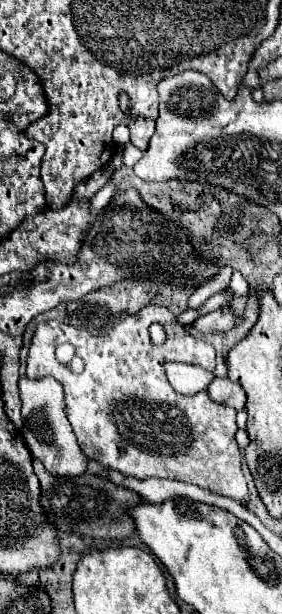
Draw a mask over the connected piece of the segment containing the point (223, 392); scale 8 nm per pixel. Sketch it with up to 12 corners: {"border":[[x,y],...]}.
{"border":[[214,378],[208,396],[234,410],[244,410],[246,394],[228,378]]}

